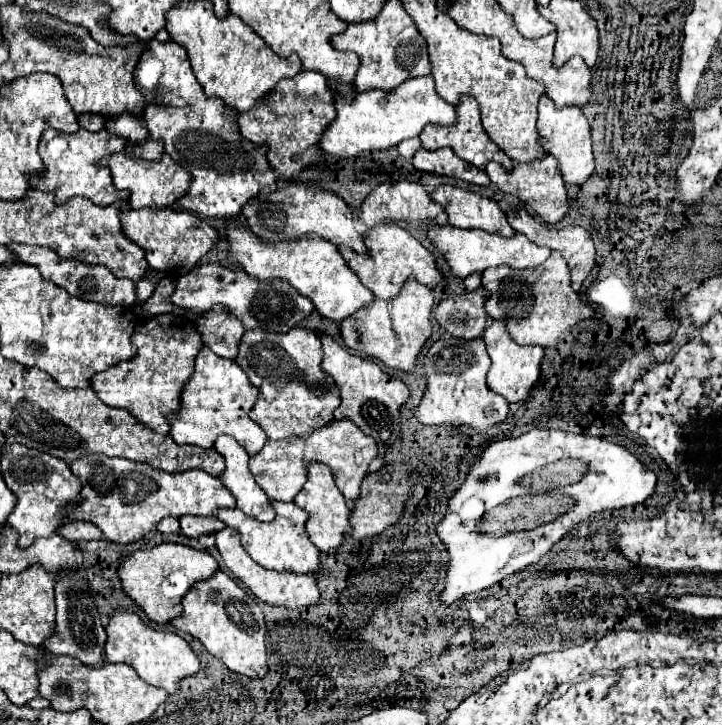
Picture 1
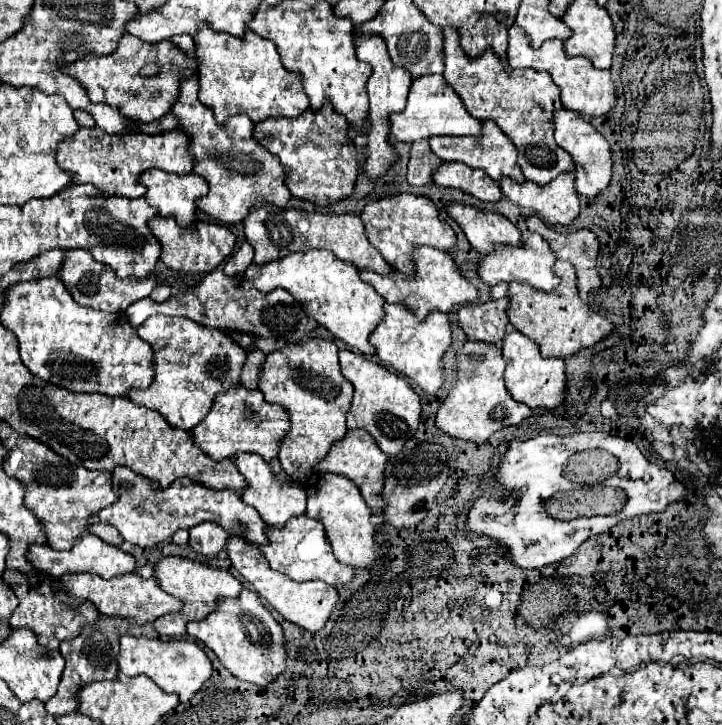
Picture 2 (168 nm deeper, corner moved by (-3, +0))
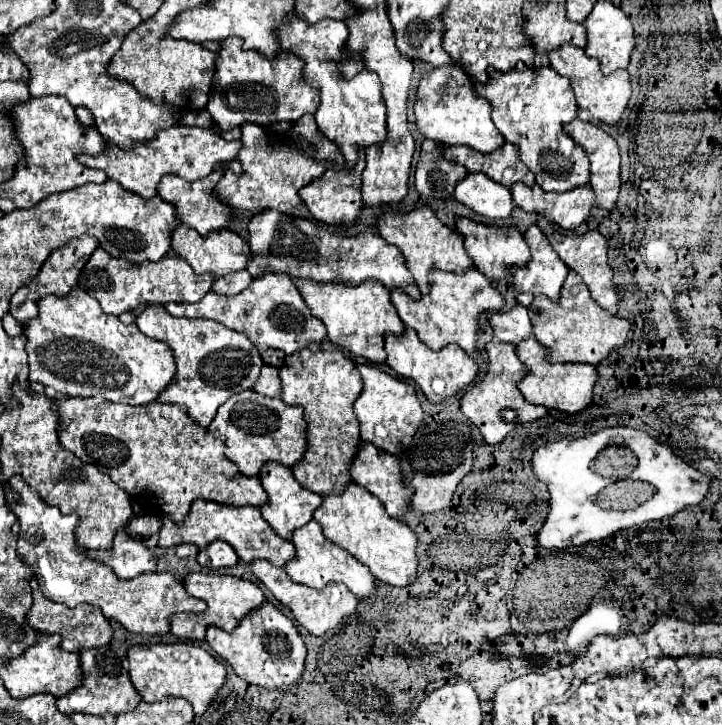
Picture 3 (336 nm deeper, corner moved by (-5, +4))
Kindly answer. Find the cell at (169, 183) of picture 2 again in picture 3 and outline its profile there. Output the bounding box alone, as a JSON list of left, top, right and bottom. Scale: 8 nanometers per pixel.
[158,171,234,235]

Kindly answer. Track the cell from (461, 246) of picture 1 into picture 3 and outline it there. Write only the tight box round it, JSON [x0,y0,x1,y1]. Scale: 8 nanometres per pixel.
[514,225,570,301]

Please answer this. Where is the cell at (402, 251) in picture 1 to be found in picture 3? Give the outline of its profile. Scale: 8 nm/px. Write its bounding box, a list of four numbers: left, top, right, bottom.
[390,267,506,363]

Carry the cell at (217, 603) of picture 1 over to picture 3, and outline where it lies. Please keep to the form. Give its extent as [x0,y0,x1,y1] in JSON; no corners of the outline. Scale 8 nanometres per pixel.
[206,603,304,691]

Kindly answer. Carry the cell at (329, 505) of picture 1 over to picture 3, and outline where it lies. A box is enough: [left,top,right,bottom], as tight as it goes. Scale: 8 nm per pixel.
[314,483,416,587]

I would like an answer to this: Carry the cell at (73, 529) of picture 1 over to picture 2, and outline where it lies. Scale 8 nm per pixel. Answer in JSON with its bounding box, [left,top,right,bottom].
[88,523,122,545]

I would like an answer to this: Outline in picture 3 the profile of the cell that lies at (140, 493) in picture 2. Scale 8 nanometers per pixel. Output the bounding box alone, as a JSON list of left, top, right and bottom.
[158,499,296,567]

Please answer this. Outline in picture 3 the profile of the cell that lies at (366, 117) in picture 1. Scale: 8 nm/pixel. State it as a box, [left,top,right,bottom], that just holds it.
[414,63,506,153]

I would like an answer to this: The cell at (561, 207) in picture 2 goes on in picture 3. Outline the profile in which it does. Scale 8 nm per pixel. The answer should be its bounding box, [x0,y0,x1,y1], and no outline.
[510,183,594,231]

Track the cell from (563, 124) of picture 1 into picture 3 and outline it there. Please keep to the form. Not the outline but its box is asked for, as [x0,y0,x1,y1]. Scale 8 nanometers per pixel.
[564,119,620,209]

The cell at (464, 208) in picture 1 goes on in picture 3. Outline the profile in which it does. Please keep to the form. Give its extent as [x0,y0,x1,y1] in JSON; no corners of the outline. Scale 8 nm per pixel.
[456,219,530,287]

